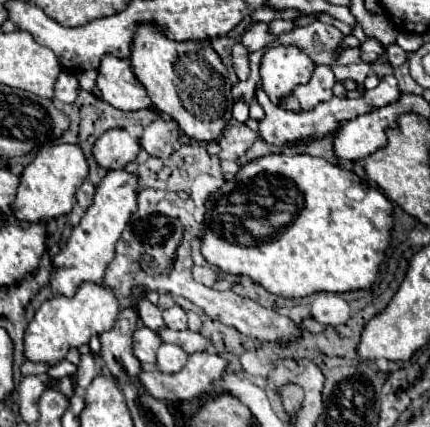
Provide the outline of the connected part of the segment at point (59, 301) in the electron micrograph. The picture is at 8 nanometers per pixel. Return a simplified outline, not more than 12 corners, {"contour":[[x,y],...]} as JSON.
{"contour":[[85,282],[41,304],[25,332],[27,360],[55,366],[71,346],[111,330],[115,292]]}

